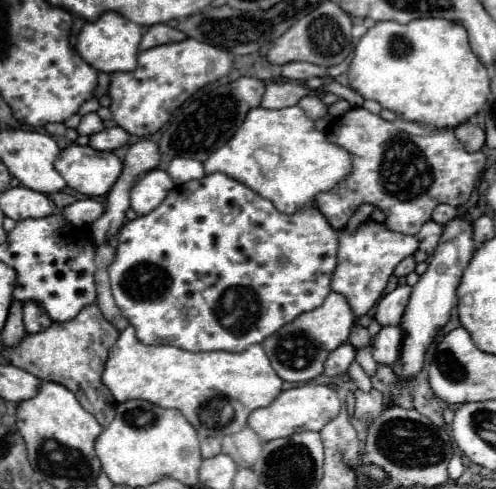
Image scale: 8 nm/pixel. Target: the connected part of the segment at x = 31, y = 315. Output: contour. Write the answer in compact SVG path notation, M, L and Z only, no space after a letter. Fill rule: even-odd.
M25 301L25 305L23 305L23 323L25 323L25 329L29 333L37 333L41 329L47 329L53 321L47 315L47 311L43 309L43 305L39 305L37 301Z

